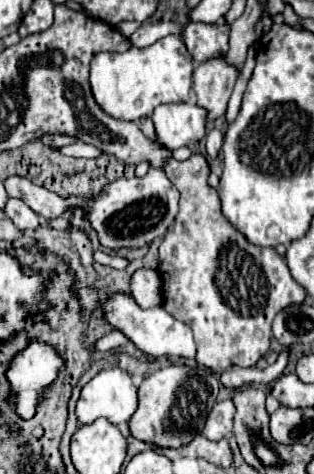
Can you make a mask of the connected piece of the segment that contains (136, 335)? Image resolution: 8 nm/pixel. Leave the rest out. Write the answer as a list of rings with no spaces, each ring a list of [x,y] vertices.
[[[117,292],[111,296],[111,300],[105,302],[103,306],[103,314],[105,314],[105,320],[125,332],[129,336],[129,340],[139,348],[143,350],[145,354],[149,356],[183,356],[183,358],[193,358],[195,356],[195,340],[193,340],[193,332],[189,330],[189,326],[185,326],[183,322],[175,320],[163,306],[155,306],[155,308],[149,308],[149,310],[143,310],[137,306],[137,302],[123,294],[123,292]]]

